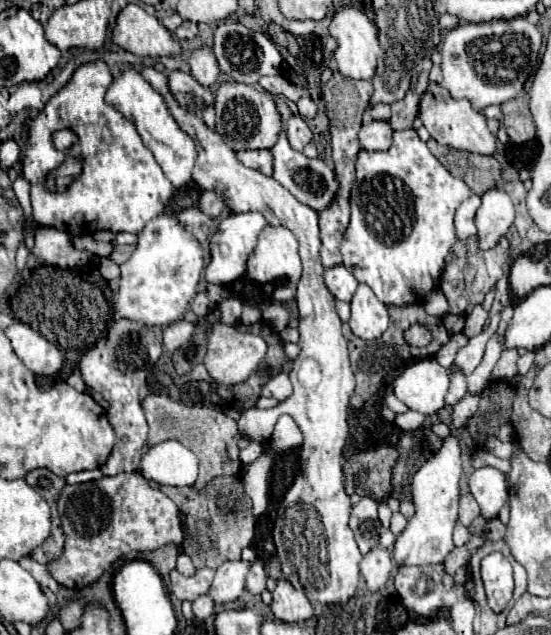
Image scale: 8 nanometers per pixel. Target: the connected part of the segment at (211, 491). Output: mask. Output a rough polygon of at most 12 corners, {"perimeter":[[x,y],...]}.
{"perimeter":[[239,477],[201,493],[161,487],[185,515],[195,567],[217,569],[253,541]]}

